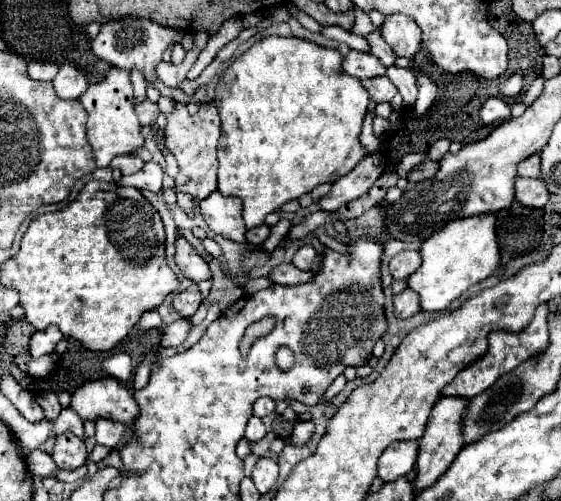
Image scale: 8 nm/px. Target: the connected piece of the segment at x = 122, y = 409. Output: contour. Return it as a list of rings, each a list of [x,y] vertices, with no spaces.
[[[114,378],[86,382],[72,394],[68,408],[72,408],[82,420],[102,416],[122,424],[132,424],[132,418],[136,418],[136,402],[132,392]]]

